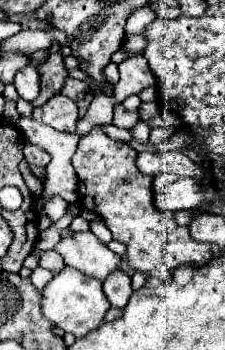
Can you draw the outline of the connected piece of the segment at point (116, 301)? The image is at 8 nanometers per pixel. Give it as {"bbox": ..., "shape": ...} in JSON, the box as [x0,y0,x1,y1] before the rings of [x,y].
{"bbox":[104,269,132,309],"shape":[[[120,269],[110,273],[110,277],[106,277],[106,281],[104,281],[104,293],[106,293],[108,301],[112,303],[112,307],[124,309],[128,299],[130,299],[130,295],[132,295],[130,277]]]}

